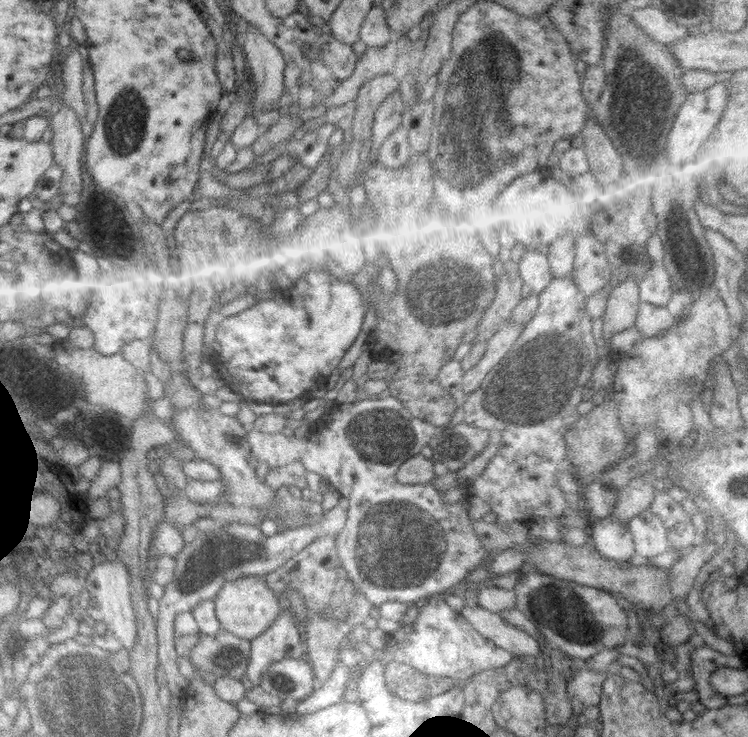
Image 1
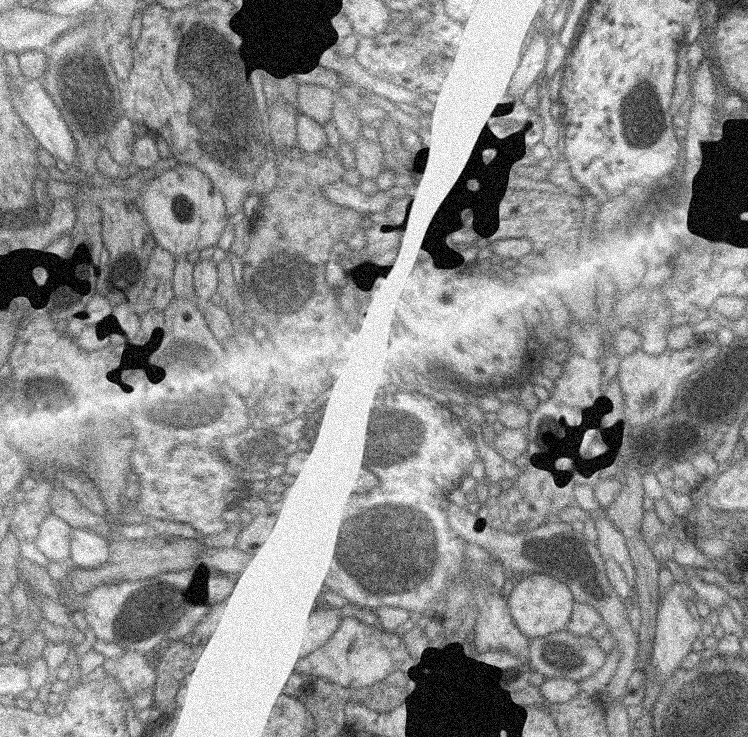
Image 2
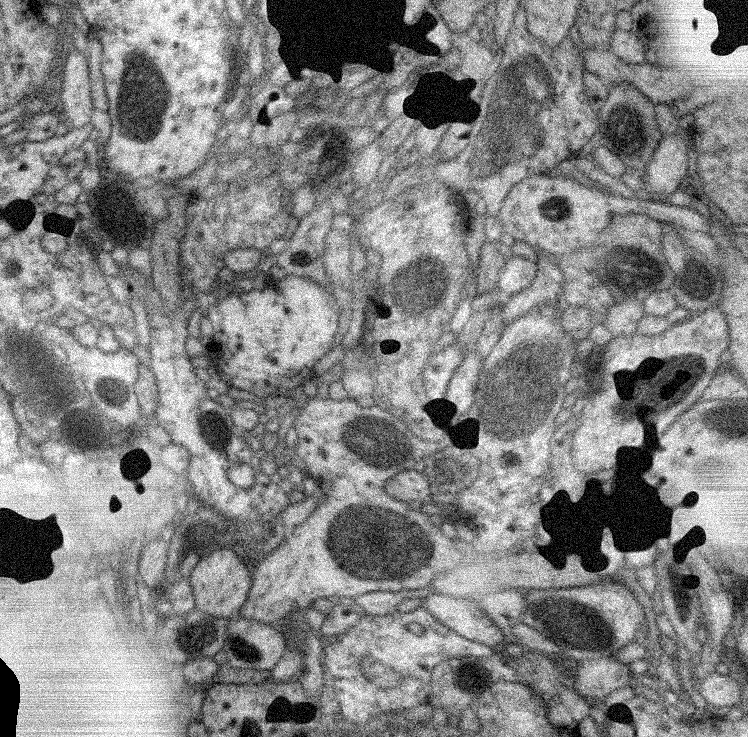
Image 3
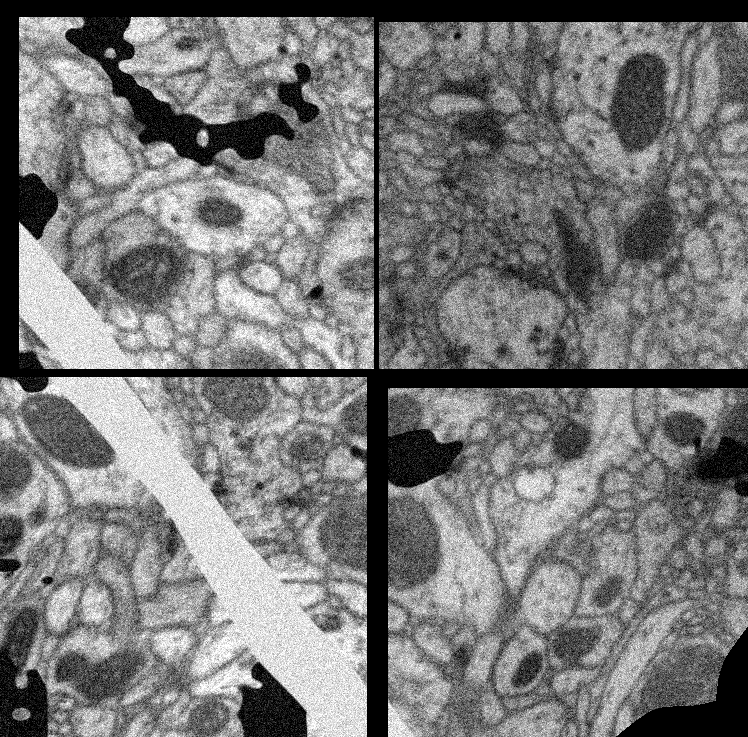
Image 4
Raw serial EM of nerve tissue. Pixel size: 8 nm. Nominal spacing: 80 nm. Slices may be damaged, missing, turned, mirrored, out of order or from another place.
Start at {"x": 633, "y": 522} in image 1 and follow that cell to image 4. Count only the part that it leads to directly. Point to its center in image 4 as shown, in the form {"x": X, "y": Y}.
{"x": 62, "y": 604}

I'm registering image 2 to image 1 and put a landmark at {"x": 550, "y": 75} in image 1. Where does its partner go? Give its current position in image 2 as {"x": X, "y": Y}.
{"x": 157, "y": 61}

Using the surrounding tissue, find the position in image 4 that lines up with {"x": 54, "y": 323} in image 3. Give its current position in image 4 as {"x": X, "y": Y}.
{"x": 722, "y": 362}

